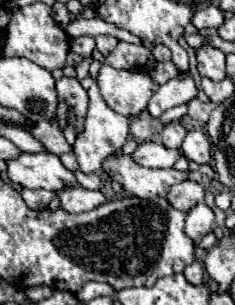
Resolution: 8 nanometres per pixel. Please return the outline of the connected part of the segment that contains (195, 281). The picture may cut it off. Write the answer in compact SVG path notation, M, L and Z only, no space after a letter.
M191 263L189 267L185 267L185 271L183 271L183 275L185 275L185 279L191 283L191 285L201 285L203 283L203 267L201 267L201 263Z

